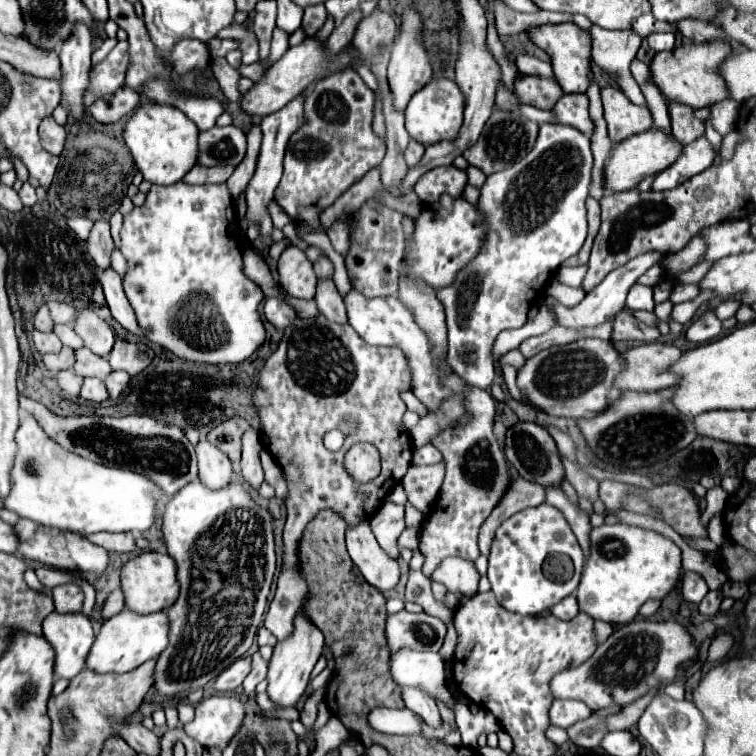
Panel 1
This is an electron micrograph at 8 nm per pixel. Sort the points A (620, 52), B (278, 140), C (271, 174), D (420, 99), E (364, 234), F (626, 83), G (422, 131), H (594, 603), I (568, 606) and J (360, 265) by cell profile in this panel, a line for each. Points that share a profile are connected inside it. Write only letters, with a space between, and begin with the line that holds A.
A F
B C
D G
E J
H
I

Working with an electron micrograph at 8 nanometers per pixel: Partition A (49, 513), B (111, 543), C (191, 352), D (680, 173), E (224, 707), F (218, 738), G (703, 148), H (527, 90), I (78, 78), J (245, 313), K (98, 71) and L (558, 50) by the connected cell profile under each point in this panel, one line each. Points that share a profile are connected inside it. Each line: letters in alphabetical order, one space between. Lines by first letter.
A
B
C J
D G
E F
H
I
K
L

